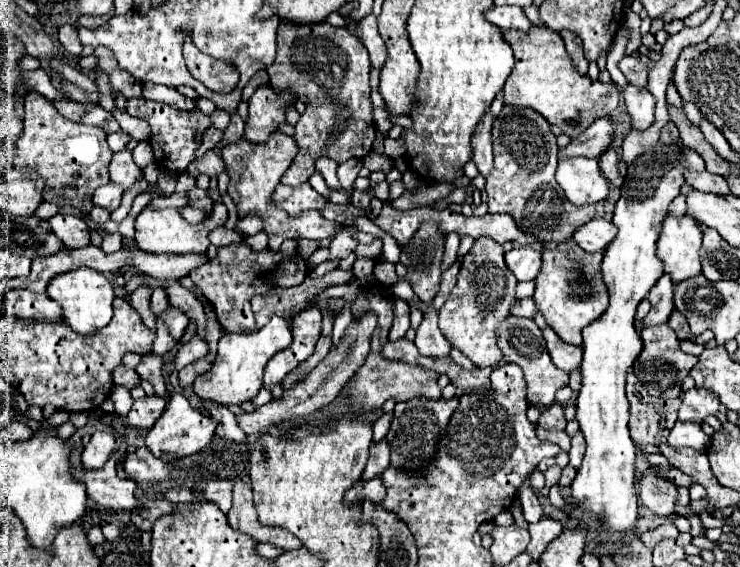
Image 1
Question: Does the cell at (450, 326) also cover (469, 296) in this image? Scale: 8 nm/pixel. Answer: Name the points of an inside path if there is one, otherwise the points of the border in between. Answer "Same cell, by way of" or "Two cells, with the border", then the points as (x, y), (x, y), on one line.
Same cell, by way of (459, 313)

